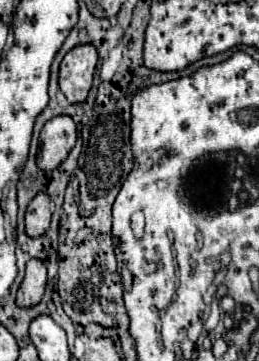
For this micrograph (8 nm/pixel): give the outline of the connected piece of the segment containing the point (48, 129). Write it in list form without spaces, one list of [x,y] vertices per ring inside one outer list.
[[[59,115],[47,121],[41,129],[39,137],[39,153],[37,165],[43,171],[57,169],[69,151],[75,147],[77,141],[77,127],[69,115]]]

